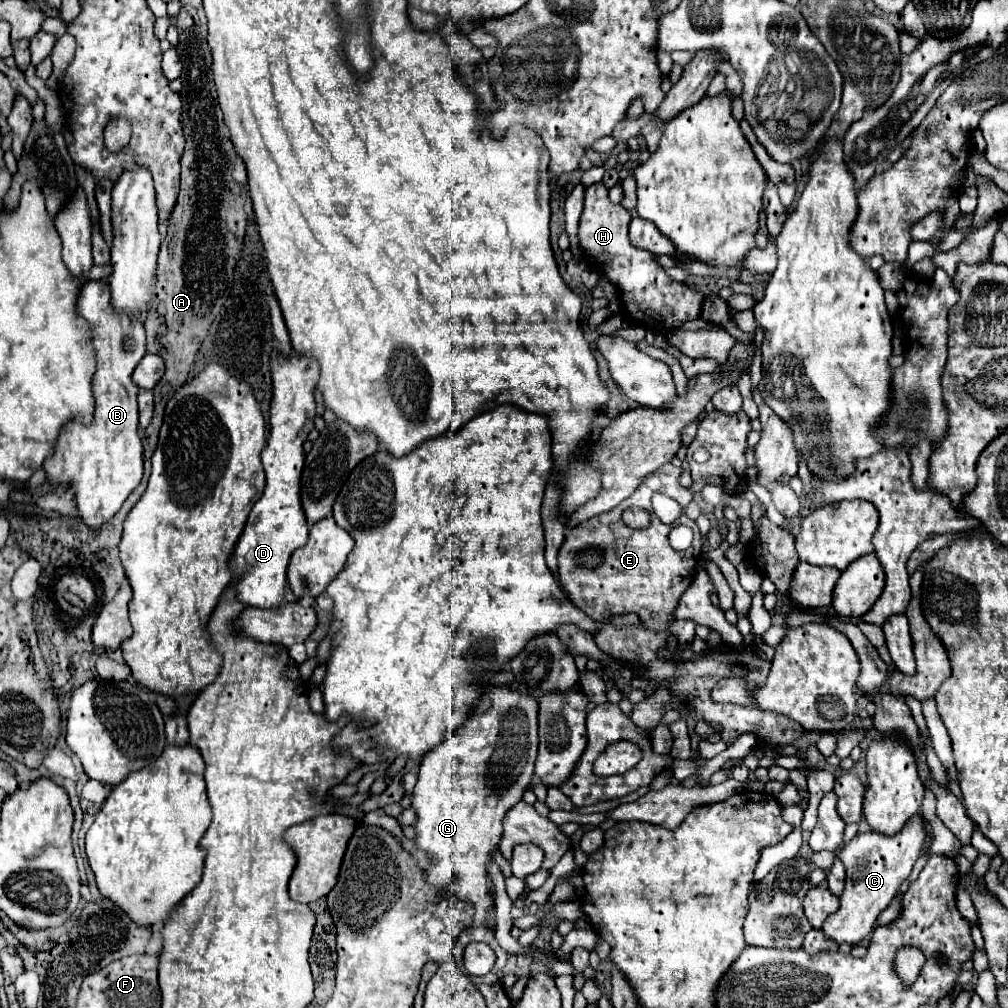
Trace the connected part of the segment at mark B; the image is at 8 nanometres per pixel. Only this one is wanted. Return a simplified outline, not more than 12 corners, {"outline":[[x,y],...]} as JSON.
{"outline":[[106,281],[78,313],[96,349],[92,421],[68,421],[44,461],[92,529],[142,479],[138,317]]}

